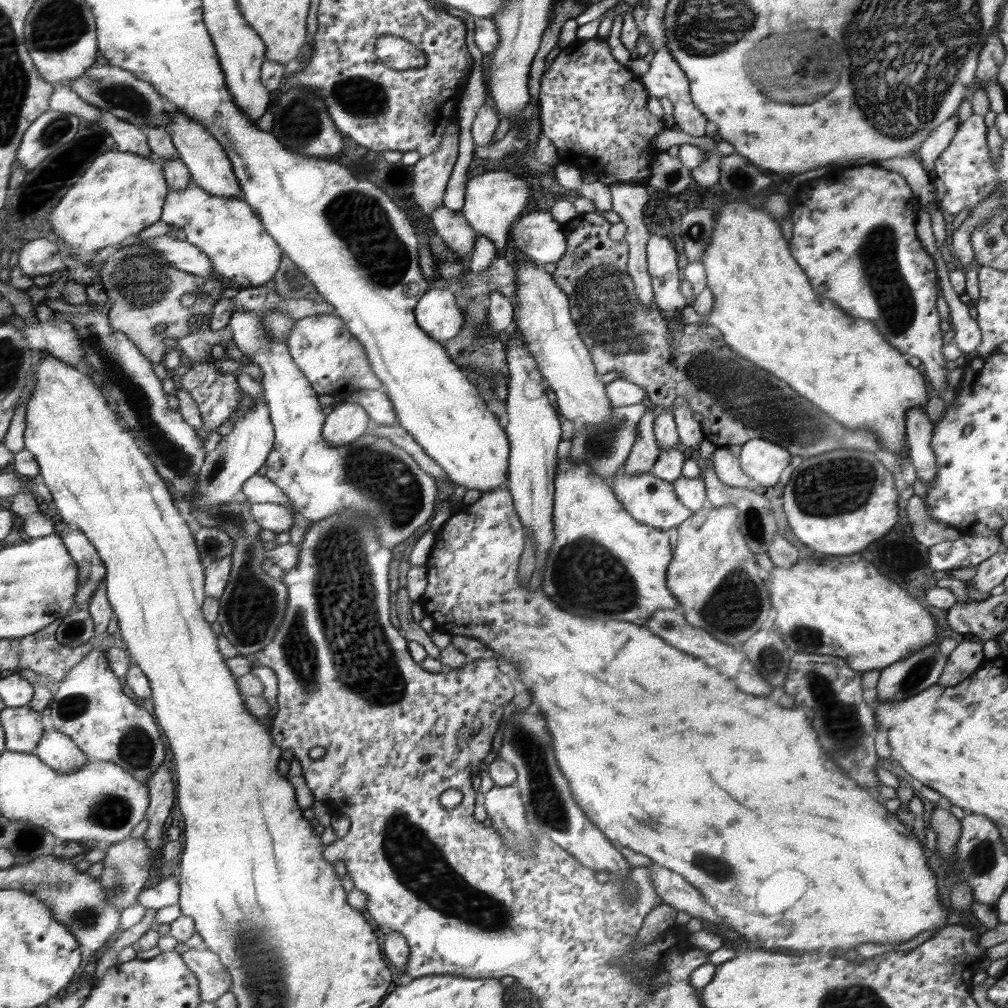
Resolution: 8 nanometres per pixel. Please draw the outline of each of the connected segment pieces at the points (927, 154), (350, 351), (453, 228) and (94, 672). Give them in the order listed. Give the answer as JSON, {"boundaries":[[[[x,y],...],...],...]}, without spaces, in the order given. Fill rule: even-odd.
{"boundaries":[[[[954,115],[952,118],[948,118],[946,122],[942,122],[936,130],[932,130],[930,136],[922,142],[922,148],[920,148],[918,154],[920,154],[920,158],[922,158],[921,164],[924,171],[929,175],[931,175],[934,169],[934,162],[953,139],[958,125],[960,125],[959,117]]],[[[316,314],[296,322],[287,340],[293,361],[316,396],[352,394],[357,390],[384,390],[380,378],[371,368],[364,344],[350,331],[347,324],[336,314]]],[[[443,204],[435,208],[428,218],[432,228],[458,256],[466,258],[474,248],[478,234],[464,218],[461,211],[447,209]]],[[[96,647],[92,653],[82,659],[67,675],[61,680],[56,695],[49,703],[50,718],[54,728],[62,734],[69,736],[83,751],[88,758],[96,761],[112,762],[120,765],[128,773],[132,773],[141,783],[150,782],[156,770],[162,766],[164,760],[164,742],[158,732],[156,722],[152,722],[152,716],[148,710],[138,706],[134,700],[130,700],[122,692],[122,684],[111,668],[108,661],[108,649]]]]}

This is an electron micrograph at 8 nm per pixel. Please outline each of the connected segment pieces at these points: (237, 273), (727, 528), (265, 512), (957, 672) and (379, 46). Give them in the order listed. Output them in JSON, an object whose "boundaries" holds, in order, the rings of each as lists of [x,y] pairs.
{"boundaries":[[[[191,180],[185,190],[169,189],[162,210],[161,219],[167,225],[174,224],[183,230],[186,234],[186,241],[206,253],[210,259],[214,276],[229,281],[234,288],[265,285],[269,280],[273,280],[283,252],[272,236],[264,231],[260,217],[253,213],[252,207],[246,201],[242,201],[238,197],[214,196]]],[[[727,504],[726,506],[702,506],[700,510],[693,511],[690,519],[686,519],[682,524],[677,527],[678,538],[675,548],[675,558],[672,559],[671,566],[667,569],[667,586],[672,593],[679,598],[680,602],[680,612],[686,616],[688,624],[692,626],[698,626],[708,632],[710,636],[716,638],[716,641],[722,642],[724,644],[730,644],[732,647],[740,648],[742,645],[747,643],[759,632],[760,626],[764,624],[766,616],[768,616],[768,610],[770,610],[770,594],[764,586],[764,580],[758,576],[758,568],[756,568],[757,558],[755,553],[747,547],[747,541],[743,536],[742,531],[740,531],[740,520],[739,520],[739,509],[734,504]]],[[[250,503],[250,505],[252,517],[262,525],[264,530],[272,530],[275,533],[288,532],[294,524],[294,509],[290,505],[282,506],[274,503]]],[[[962,642],[953,651],[948,652],[947,665],[937,680],[936,685],[949,687],[966,680],[972,672],[978,670],[983,659],[982,643]]],[[[382,35],[375,46],[375,55],[388,68],[408,70],[425,64],[424,54],[408,40],[394,35]]]]}

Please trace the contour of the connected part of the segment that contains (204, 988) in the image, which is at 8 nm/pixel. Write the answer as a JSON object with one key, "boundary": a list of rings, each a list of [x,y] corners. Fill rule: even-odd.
{"boundary":[[[205,947],[181,948],[181,955],[199,979],[202,1002],[214,1002],[231,988],[231,973],[219,956]]]}

